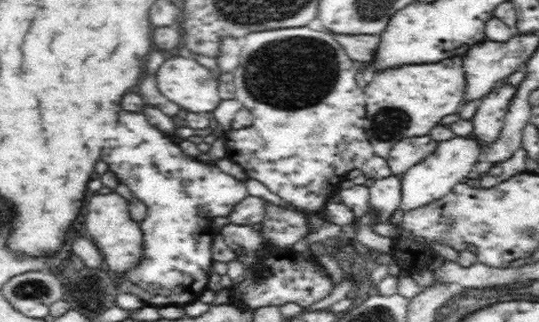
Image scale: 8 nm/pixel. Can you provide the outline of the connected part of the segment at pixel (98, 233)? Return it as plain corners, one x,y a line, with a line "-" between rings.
115,191
108,195
94,195
88,205
86,215
86,229
91,235
96,247
102,252
106,265
112,271
122,273
130,267
134,267
140,261
140,249
142,249
142,230
139,223
131,219
129,214
129,202

